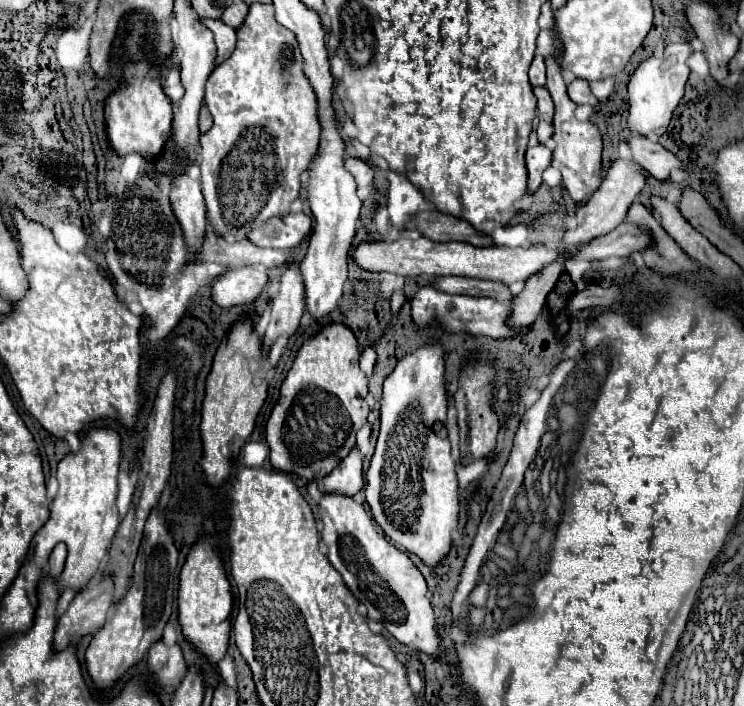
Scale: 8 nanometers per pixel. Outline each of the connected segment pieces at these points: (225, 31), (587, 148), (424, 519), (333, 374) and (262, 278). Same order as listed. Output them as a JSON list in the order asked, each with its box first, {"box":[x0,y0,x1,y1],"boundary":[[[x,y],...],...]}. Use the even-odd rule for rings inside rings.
[{"box":[200,18,236,64],"boundary":[[[200,18],[200,22],[214,34],[216,40],[216,48],[218,48],[218,56],[216,56],[216,64],[220,64],[222,60],[226,60],[234,48],[236,48],[236,30],[226,26],[222,20],[212,20],[212,18]]]},{"box":[546,56,602,202],"boundary":[[[546,56],[546,70],[548,70],[548,82],[546,88],[552,94],[552,100],[556,104],[556,114],[554,114],[554,160],[552,166],[562,172],[564,186],[570,194],[572,200],[582,202],[590,192],[594,192],[600,186],[600,152],[602,152],[602,136],[598,128],[592,122],[580,122],[574,116],[576,104],[570,100],[566,92],[566,82],[560,74],[560,64],[554,62],[554,56]]]},{"box":[366,344,458,564],"boundary":[[[430,344],[416,352],[404,356],[394,372],[384,380],[382,394],[382,426],[372,456],[370,468],[366,472],[366,502],[374,514],[374,500],[380,502],[384,510],[384,520],[378,518],[384,534],[408,552],[422,558],[424,564],[438,564],[442,556],[448,554],[452,546],[452,530],[458,526],[458,480],[456,462],[450,454],[450,440],[446,428],[446,388],[444,388],[444,358],[442,346]]]},{"box":[266,324,370,496],"boundary":[[[330,324],[322,328],[318,336],[304,342],[286,380],[280,388],[280,398],[268,418],[266,442],[270,446],[270,464],[274,470],[282,470],[304,482],[322,482],[322,494],[338,492],[342,496],[354,496],[362,490],[362,456],[356,446],[356,432],[368,422],[370,408],[366,404],[368,380],[358,366],[360,348],[352,330],[344,324]]]},{"box":[212,266,268,306],"boundary":[[[254,266],[234,268],[212,284],[212,300],[222,306],[250,306],[268,284],[268,274]]]}]

